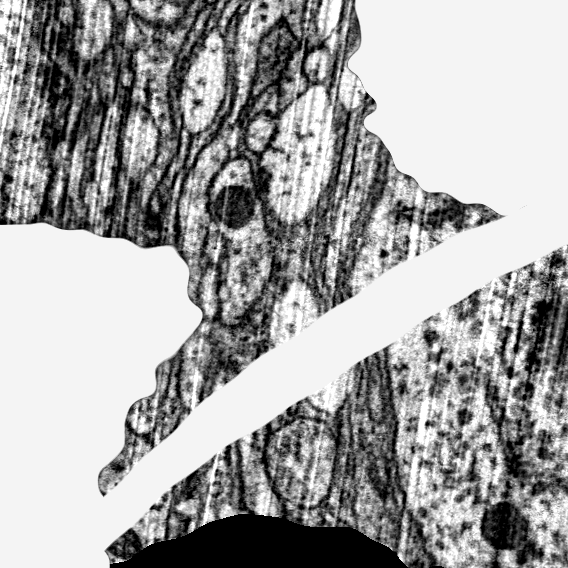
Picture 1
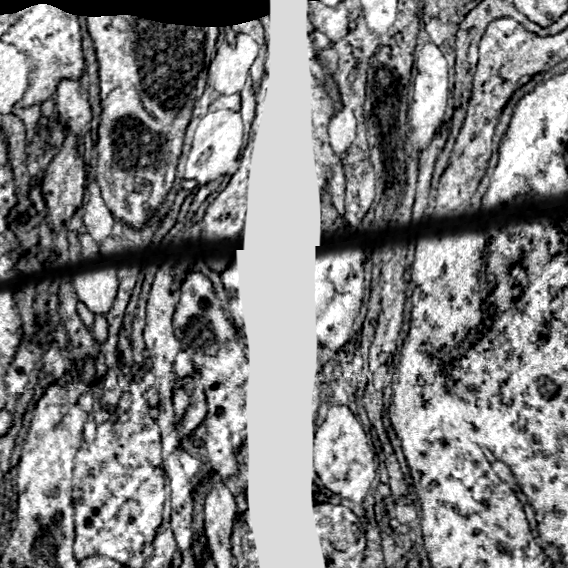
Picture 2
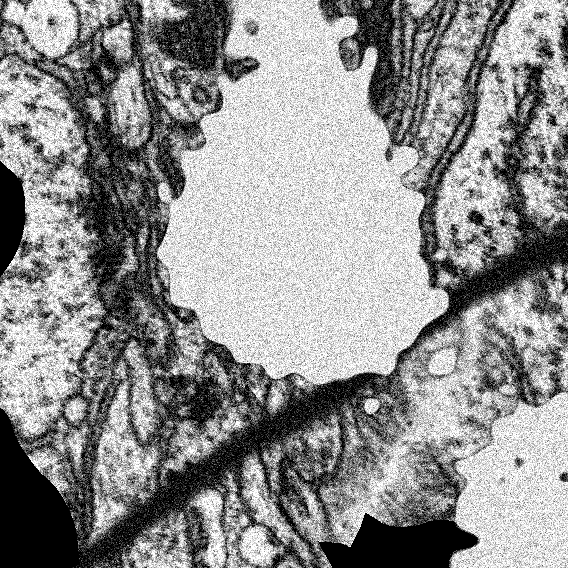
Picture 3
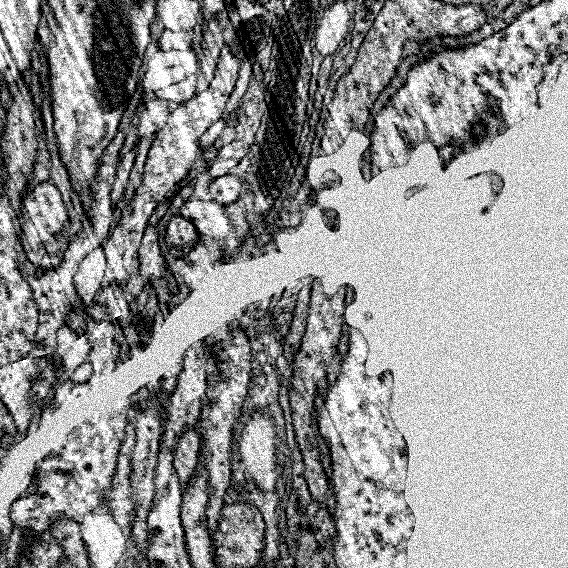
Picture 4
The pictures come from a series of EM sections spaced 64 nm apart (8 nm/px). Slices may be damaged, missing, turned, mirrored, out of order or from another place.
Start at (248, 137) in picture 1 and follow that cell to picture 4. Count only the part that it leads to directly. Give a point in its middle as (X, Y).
(180, 234)

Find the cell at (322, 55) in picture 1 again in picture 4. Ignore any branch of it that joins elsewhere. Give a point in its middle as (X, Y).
(225, 189)

